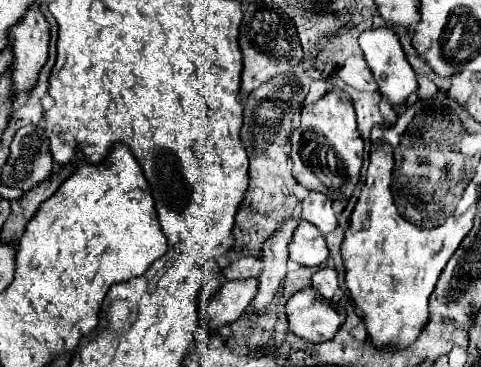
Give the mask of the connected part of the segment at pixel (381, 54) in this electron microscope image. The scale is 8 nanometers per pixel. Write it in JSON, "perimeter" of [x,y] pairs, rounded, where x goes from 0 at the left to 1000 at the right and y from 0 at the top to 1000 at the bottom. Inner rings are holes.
{"perimeter":[[[773,74],[748,95],[748,134],[757,139],[757,161],[778,199],[778,215],[790,237],[790,253],[802,259],[815,286],[844,281],[848,259],[865,248],[869,226],[865,226],[865,199],[861,199],[857,177],[848,172],[844,144],[836,134],[832,101],[811,74],[786,74],[786,79]]]}

